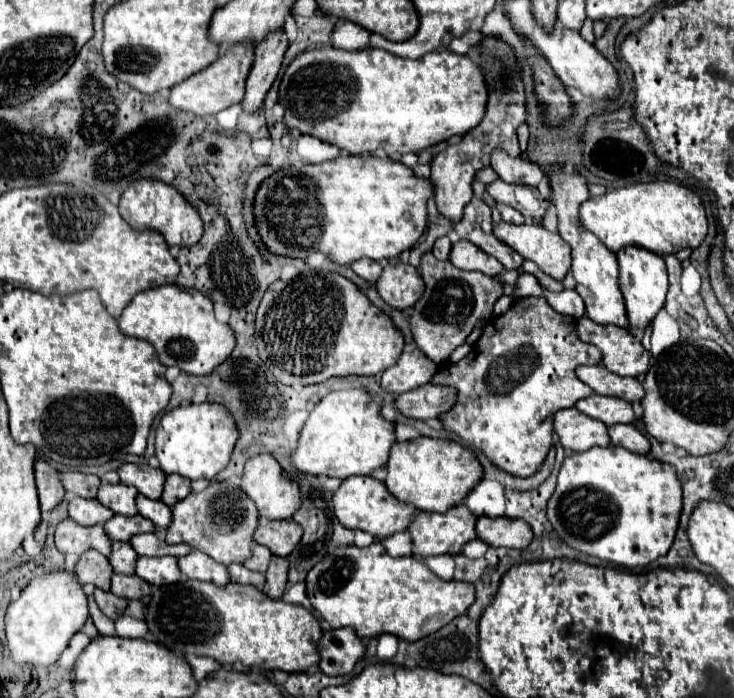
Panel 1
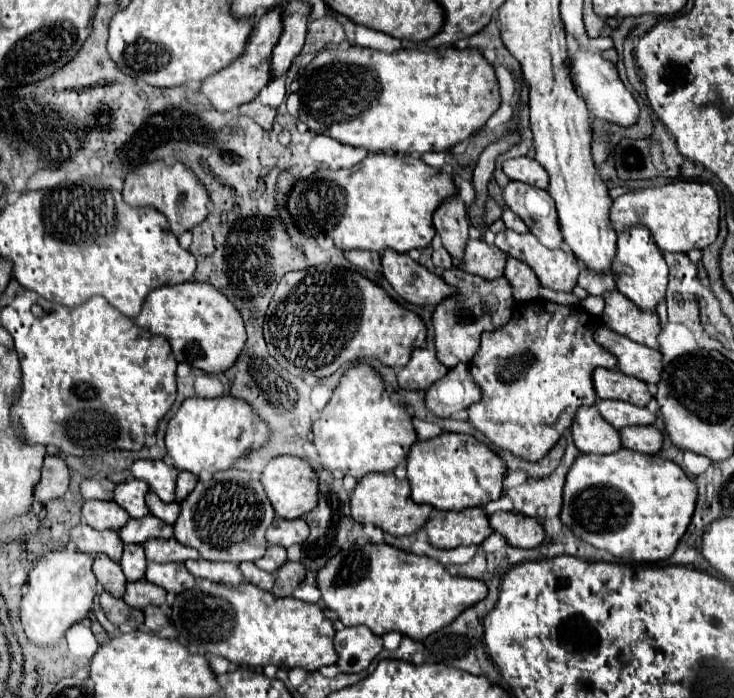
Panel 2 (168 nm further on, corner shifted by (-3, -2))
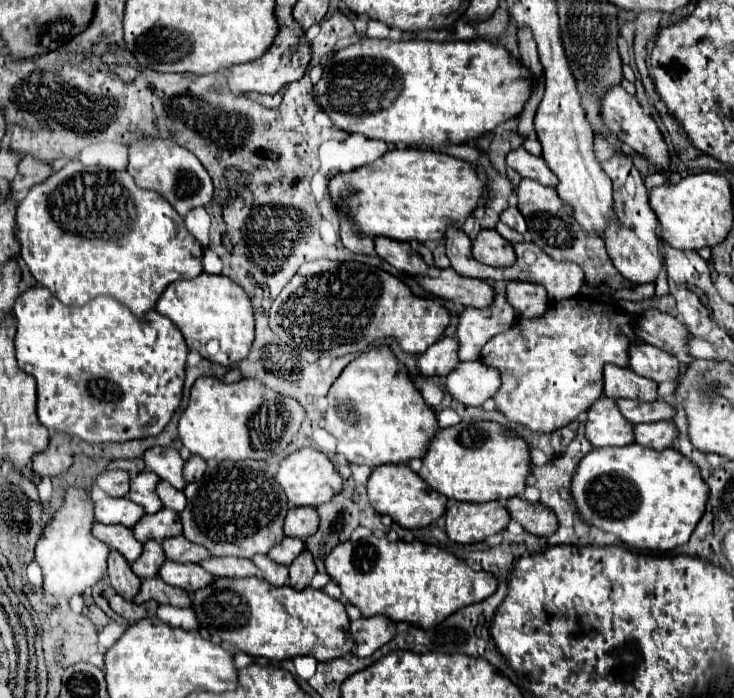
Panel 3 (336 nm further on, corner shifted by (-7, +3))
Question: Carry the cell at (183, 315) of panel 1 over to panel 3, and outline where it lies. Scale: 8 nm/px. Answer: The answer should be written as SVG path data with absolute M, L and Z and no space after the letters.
M200 274L194 280L172 282L160 296L156 310L178 324L190 350L216 364L236 366L250 354L254 342L252 302L246 290L226 276Z

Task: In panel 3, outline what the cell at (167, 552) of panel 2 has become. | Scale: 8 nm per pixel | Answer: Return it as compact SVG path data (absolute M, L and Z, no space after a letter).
M174 536L174 538L166 538L162 542L166 558L174 560L174 562L202 562L206 558L210 558L212 554L198 544L188 542L184 536Z

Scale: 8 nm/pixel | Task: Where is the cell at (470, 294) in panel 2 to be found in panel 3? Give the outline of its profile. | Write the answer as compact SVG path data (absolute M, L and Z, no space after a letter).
M498 292L496 302L484 310L464 308L458 316L456 338L460 342L460 360L478 360L482 346L496 334L506 332L516 322L516 312L508 306L504 292Z

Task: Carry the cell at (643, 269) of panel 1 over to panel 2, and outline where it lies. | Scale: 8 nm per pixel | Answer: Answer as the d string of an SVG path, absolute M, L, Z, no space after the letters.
M630 227L628 231L624 231L624 235L618 235L612 275L618 291L634 301L640 311L654 311L656 305L666 297L668 265L646 227Z

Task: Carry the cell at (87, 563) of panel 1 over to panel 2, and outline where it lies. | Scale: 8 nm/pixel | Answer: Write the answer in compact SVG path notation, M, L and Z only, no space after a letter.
M96 555L94 559L94 567L92 567L98 583L104 587L104 591L108 591L114 597L122 597L124 595L124 587L126 587L126 577L120 569L120 565L116 561L112 561L108 555Z

